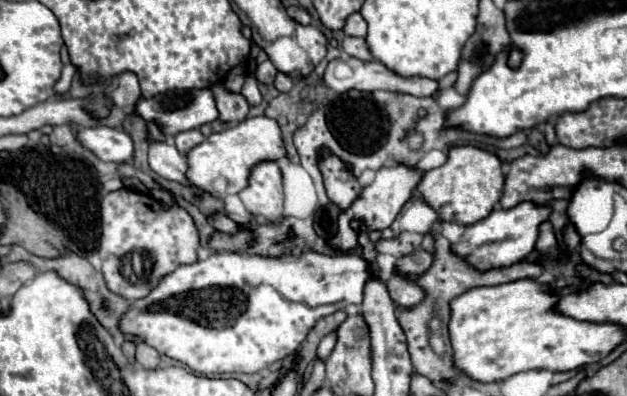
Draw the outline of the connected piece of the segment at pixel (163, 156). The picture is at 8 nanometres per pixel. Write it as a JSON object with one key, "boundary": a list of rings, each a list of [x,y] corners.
{"boundary":[[[165,141],[149,143],[149,167],[163,179],[189,185],[189,181],[185,179],[185,171],[187,171],[185,157],[171,143],[165,143]]]}

